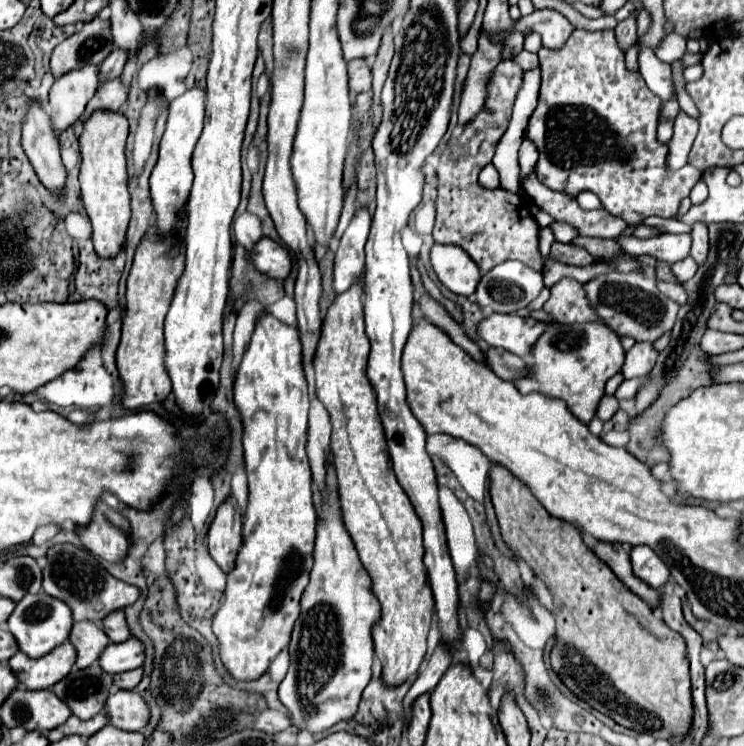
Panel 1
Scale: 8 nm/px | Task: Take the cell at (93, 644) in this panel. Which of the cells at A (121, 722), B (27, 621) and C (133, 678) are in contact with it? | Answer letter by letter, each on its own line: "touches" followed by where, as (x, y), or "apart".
A: apart
B: touches (70, 630)
C: apart

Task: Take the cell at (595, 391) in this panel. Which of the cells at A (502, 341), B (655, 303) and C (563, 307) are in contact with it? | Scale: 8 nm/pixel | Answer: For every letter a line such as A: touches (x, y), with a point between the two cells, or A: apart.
A: touches (537, 341)
B: touches (611, 328)
C: touches (576, 322)

